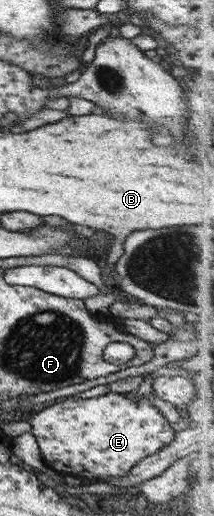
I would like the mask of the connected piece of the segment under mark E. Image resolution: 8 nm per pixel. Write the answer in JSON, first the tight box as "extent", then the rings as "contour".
{"extent":[27,392,188,481],"contour":[[[108,392],[104,395],[100,395],[92,398],[76,399],[68,397],[66,400],[55,402],[51,406],[45,407],[38,411],[38,413],[30,416],[27,423],[30,425],[32,431],[31,434],[35,437],[37,441],[37,446],[41,451],[43,460],[46,465],[50,468],[54,468],[60,475],[70,474],[72,476],[80,477],[80,479],[89,481],[101,481],[105,476],[122,477],[126,475],[134,465],[138,464],[141,459],[156,453],[159,449],[166,447],[171,441],[188,441],[181,439],[172,429],[171,424],[162,417],[158,412],[158,409],[152,405],[152,402],[148,400],[148,396],[140,397],[134,400],[133,398],[126,397],[125,394],[117,394],[113,392]]]}

